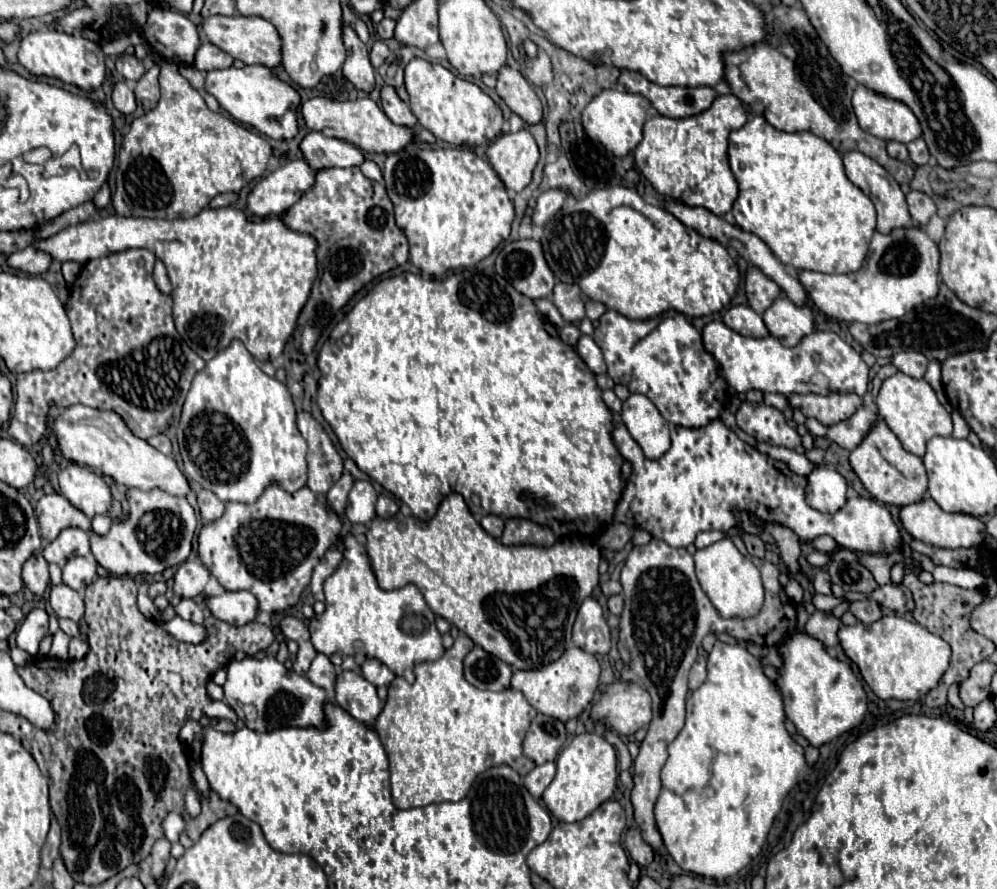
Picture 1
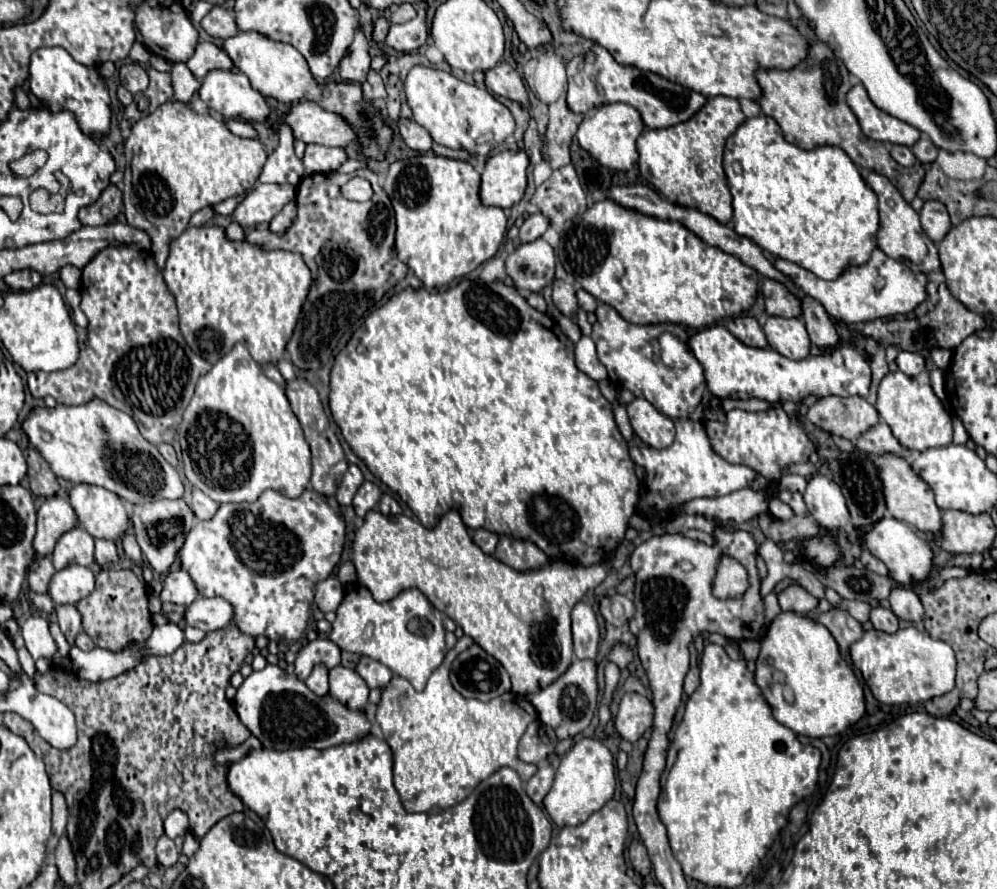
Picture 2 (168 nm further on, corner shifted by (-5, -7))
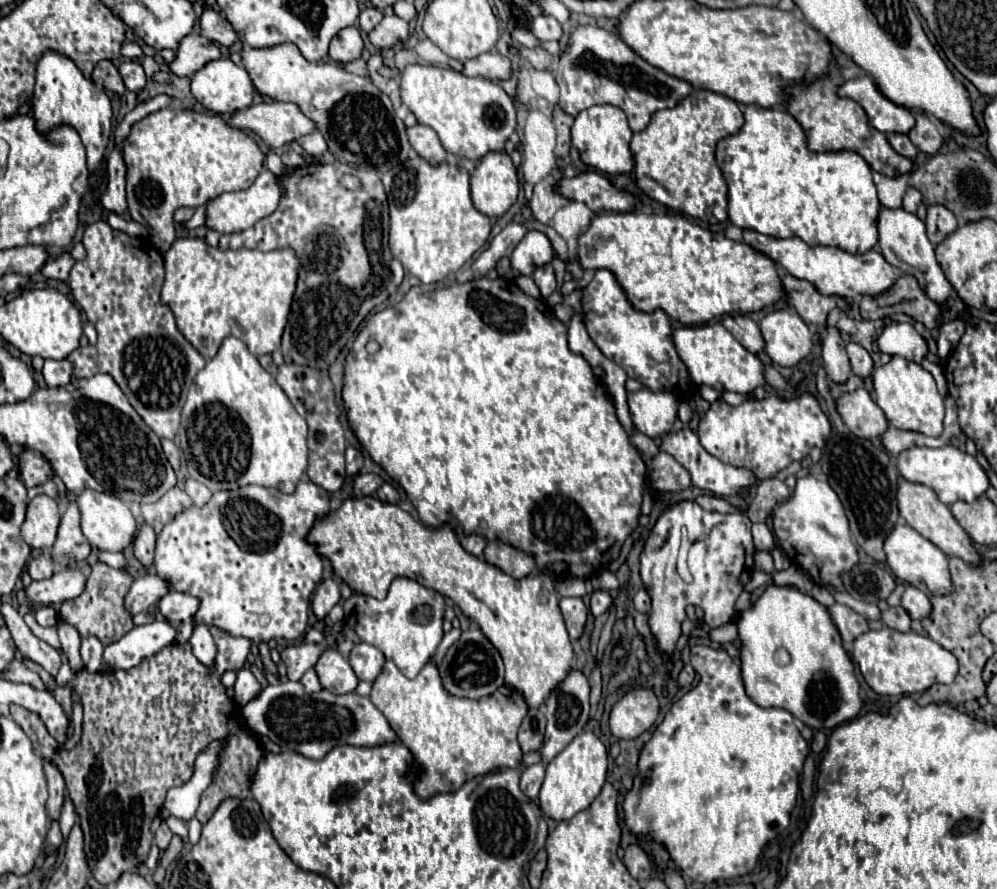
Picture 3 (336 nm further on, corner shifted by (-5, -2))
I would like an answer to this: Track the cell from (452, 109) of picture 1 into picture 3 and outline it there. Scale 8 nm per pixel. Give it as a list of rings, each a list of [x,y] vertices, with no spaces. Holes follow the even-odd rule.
[[[407,65],[401,77],[401,99],[413,111],[421,125],[429,125],[441,139],[447,153],[467,157],[471,161],[481,159],[489,151],[503,151],[503,143],[511,137],[517,127],[515,107],[511,97],[493,81],[483,77],[467,77],[459,71],[433,65]]]

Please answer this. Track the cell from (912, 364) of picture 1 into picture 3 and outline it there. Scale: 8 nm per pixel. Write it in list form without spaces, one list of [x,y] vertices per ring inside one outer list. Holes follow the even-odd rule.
[[[891,323],[877,339],[881,353],[891,357],[903,357],[913,363],[921,363],[927,353],[925,339],[913,329],[911,323]]]

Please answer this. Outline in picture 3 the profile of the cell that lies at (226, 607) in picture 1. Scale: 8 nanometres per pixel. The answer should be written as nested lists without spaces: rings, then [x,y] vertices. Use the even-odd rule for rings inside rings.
[[[171,591],[159,601],[159,611],[167,621],[185,621],[193,619],[199,611],[199,599],[187,593]]]

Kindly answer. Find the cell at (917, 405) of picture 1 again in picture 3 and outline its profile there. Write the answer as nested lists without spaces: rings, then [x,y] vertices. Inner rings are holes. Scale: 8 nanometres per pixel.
[[[893,357],[887,365],[873,371],[875,401],[883,409],[889,425],[903,431],[917,431],[927,437],[939,437],[943,433],[943,397],[935,387],[935,379],[929,371],[913,361]]]

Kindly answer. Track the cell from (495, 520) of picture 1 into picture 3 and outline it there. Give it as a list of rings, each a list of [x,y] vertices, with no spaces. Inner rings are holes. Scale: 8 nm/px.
[[[467,535],[467,537],[461,537],[461,545],[465,547],[467,553],[471,553],[475,557],[483,557],[483,549],[485,549],[487,541],[481,535]]]

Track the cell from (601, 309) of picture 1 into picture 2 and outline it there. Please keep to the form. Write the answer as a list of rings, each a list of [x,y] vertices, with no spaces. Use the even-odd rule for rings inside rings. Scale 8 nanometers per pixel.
[[[577,288],[577,292],[575,292],[575,296],[577,296],[577,304],[585,310],[585,312],[595,312],[595,306],[597,306],[597,300],[587,292],[587,290],[583,290],[583,288]]]

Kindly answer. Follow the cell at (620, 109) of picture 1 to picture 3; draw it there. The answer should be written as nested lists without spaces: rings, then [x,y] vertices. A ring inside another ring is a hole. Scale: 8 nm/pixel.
[[[615,105],[589,107],[575,117],[575,123],[571,127],[571,139],[581,153],[581,161],[609,175],[629,173],[633,169],[635,161],[633,161],[633,151],[629,147],[631,137],[633,137],[633,131],[627,123],[627,115],[623,109]]]

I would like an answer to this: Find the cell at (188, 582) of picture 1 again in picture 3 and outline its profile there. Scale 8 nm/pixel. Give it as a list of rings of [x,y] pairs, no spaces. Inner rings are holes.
[[[145,575],[133,581],[127,597],[125,597],[125,607],[129,613],[137,615],[141,611],[147,611],[151,605],[159,603],[169,593],[169,583],[161,579],[159,575]]]

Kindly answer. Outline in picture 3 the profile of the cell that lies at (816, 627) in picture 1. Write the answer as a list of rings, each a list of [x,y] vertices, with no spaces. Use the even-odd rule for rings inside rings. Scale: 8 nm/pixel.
[[[831,605],[829,607],[829,613],[831,613],[831,619],[835,623],[835,627],[839,629],[841,633],[841,639],[843,641],[853,641],[855,637],[859,637],[861,633],[869,631],[867,627],[867,619],[859,613],[855,613],[851,607],[847,605]]]

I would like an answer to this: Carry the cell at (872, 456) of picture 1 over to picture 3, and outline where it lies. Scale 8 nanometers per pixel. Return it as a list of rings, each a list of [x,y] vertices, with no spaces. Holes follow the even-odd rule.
[[[901,479],[899,481],[899,489],[897,489],[897,505],[899,505],[899,515],[905,519],[905,523],[911,525],[915,531],[919,531],[933,545],[937,545],[943,553],[955,555],[955,557],[959,557],[959,559],[963,559],[967,563],[975,563],[979,559],[979,553],[975,551],[973,541],[961,529],[961,525],[957,523],[957,519],[951,515],[951,509],[947,505],[943,505],[937,499],[935,491],[929,489],[927,485],[911,483],[907,479]]]

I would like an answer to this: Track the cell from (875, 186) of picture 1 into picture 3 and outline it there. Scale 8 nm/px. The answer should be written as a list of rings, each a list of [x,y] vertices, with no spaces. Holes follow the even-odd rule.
[[[881,207],[877,227],[879,227],[879,247],[883,257],[901,273],[915,275],[921,281],[921,287],[929,293],[929,297],[933,297],[933,301],[945,303],[951,293],[951,283],[947,281],[943,269],[935,259],[933,245],[925,235],[925,223],[915,213],[907,213],[903,207],[899,209]]]

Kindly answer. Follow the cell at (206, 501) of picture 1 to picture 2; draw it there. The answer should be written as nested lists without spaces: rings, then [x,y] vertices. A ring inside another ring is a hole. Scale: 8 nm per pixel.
[[[193,488],[193,502],[191,502],[191,508],[193,508],[197,520],[209,520],[209,518],[213,518],[213,514],[217,512],[219,504],[213,502],[213,500],[211,500],[207,494],[203,494],[201,490]]]

